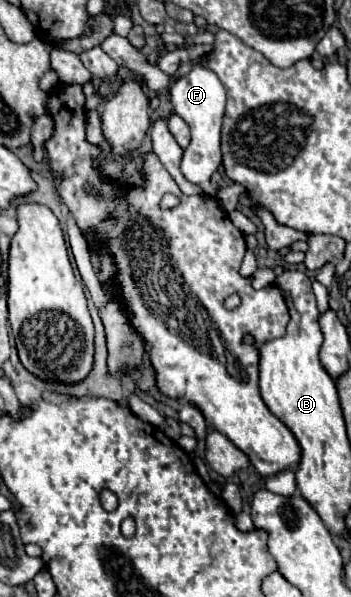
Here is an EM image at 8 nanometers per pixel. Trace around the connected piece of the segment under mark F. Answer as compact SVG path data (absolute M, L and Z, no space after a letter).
M193 64L191 70L185 76L179 76L171 84L171 104L175 114L179 114L191 128L191 142L183 150L183 160L181 160L181 172L185 174L187 180L199 184L205 194L215 196L217 190L209 182L211 174L219 168L221 164L221 122L225 114L225 88L221 80L215 76L215 72L207 70L201 64Z

